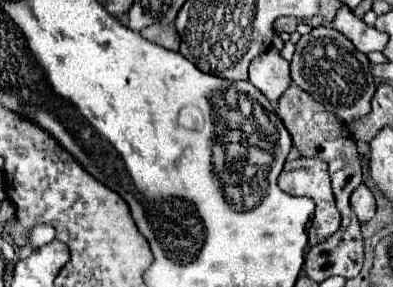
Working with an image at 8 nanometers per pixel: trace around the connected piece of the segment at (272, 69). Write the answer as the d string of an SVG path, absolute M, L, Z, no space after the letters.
M269 49L249 65L249 81L271 101L277 103L285 89L291 85L289 63L277 49Z

